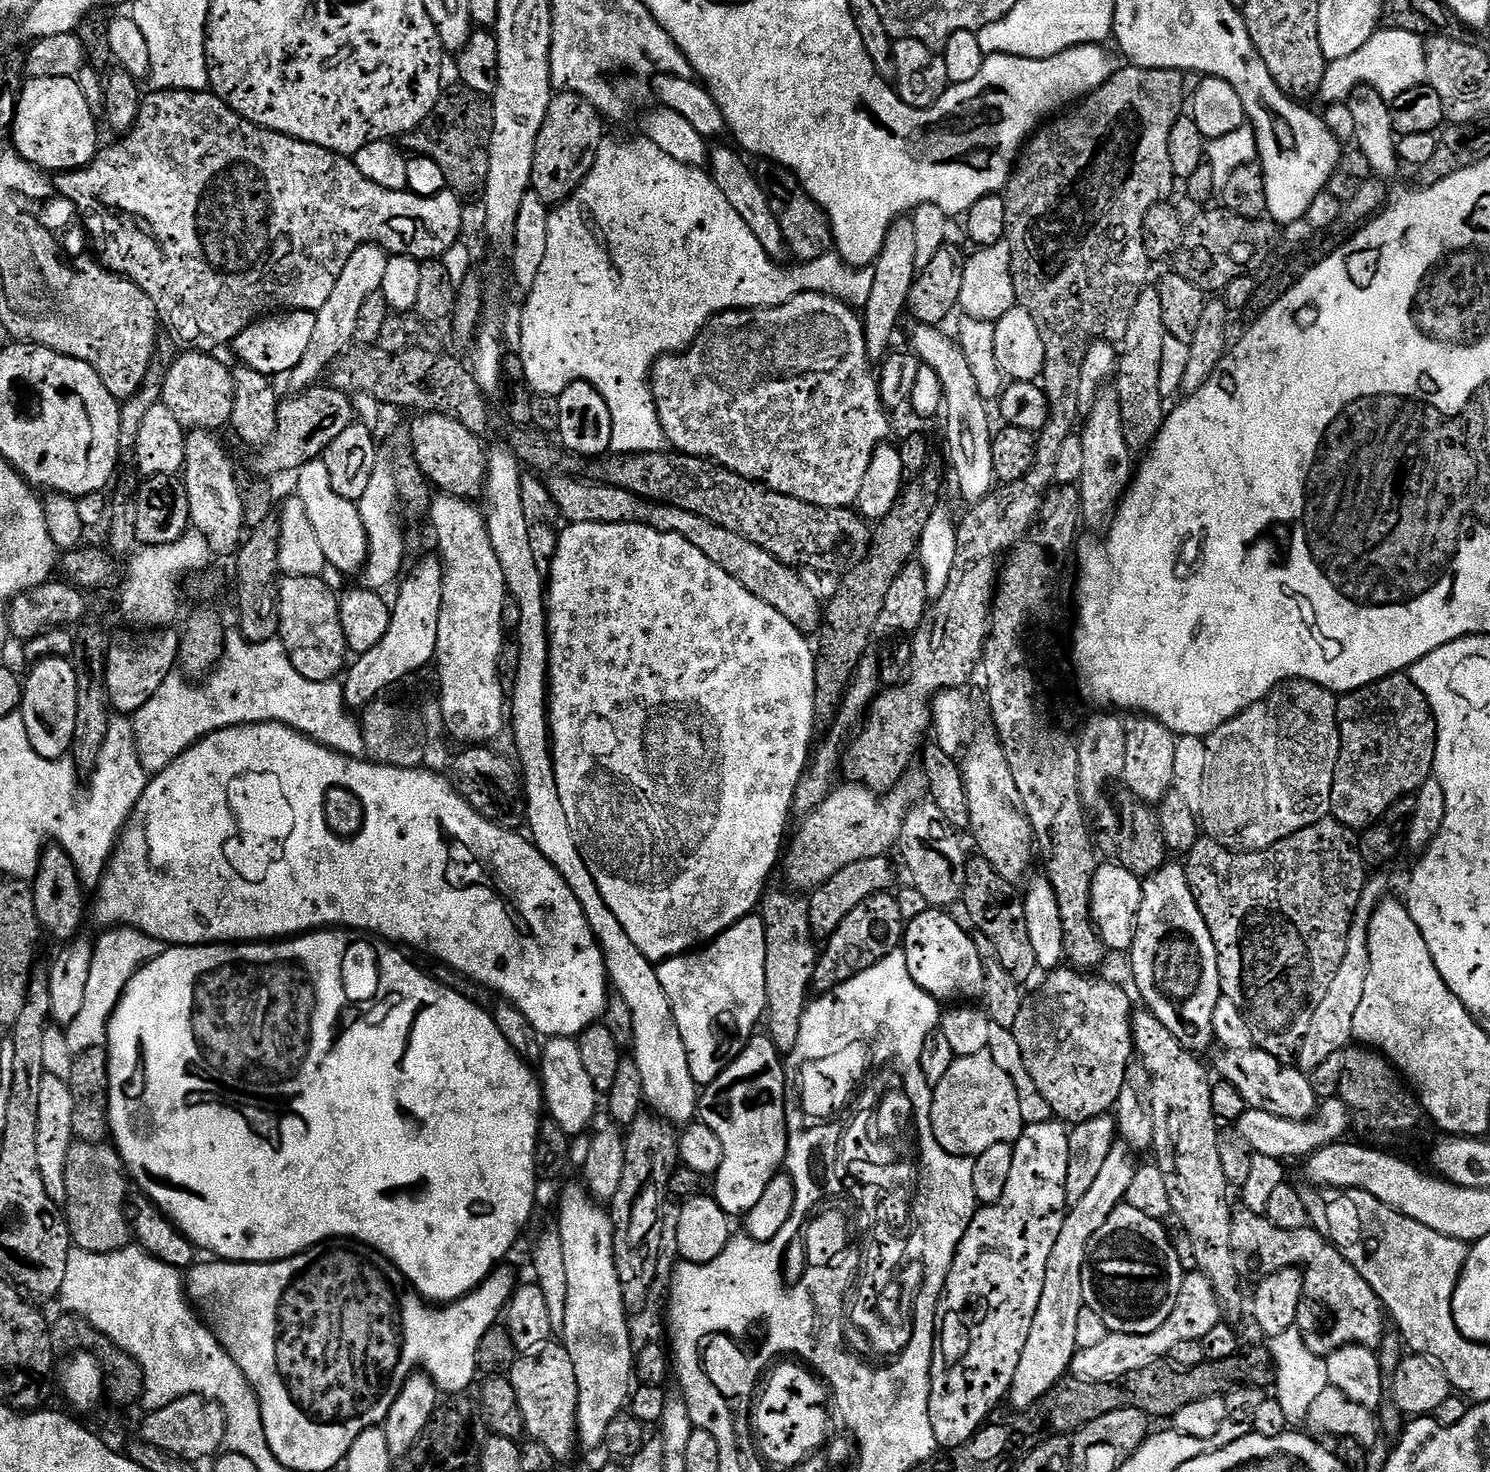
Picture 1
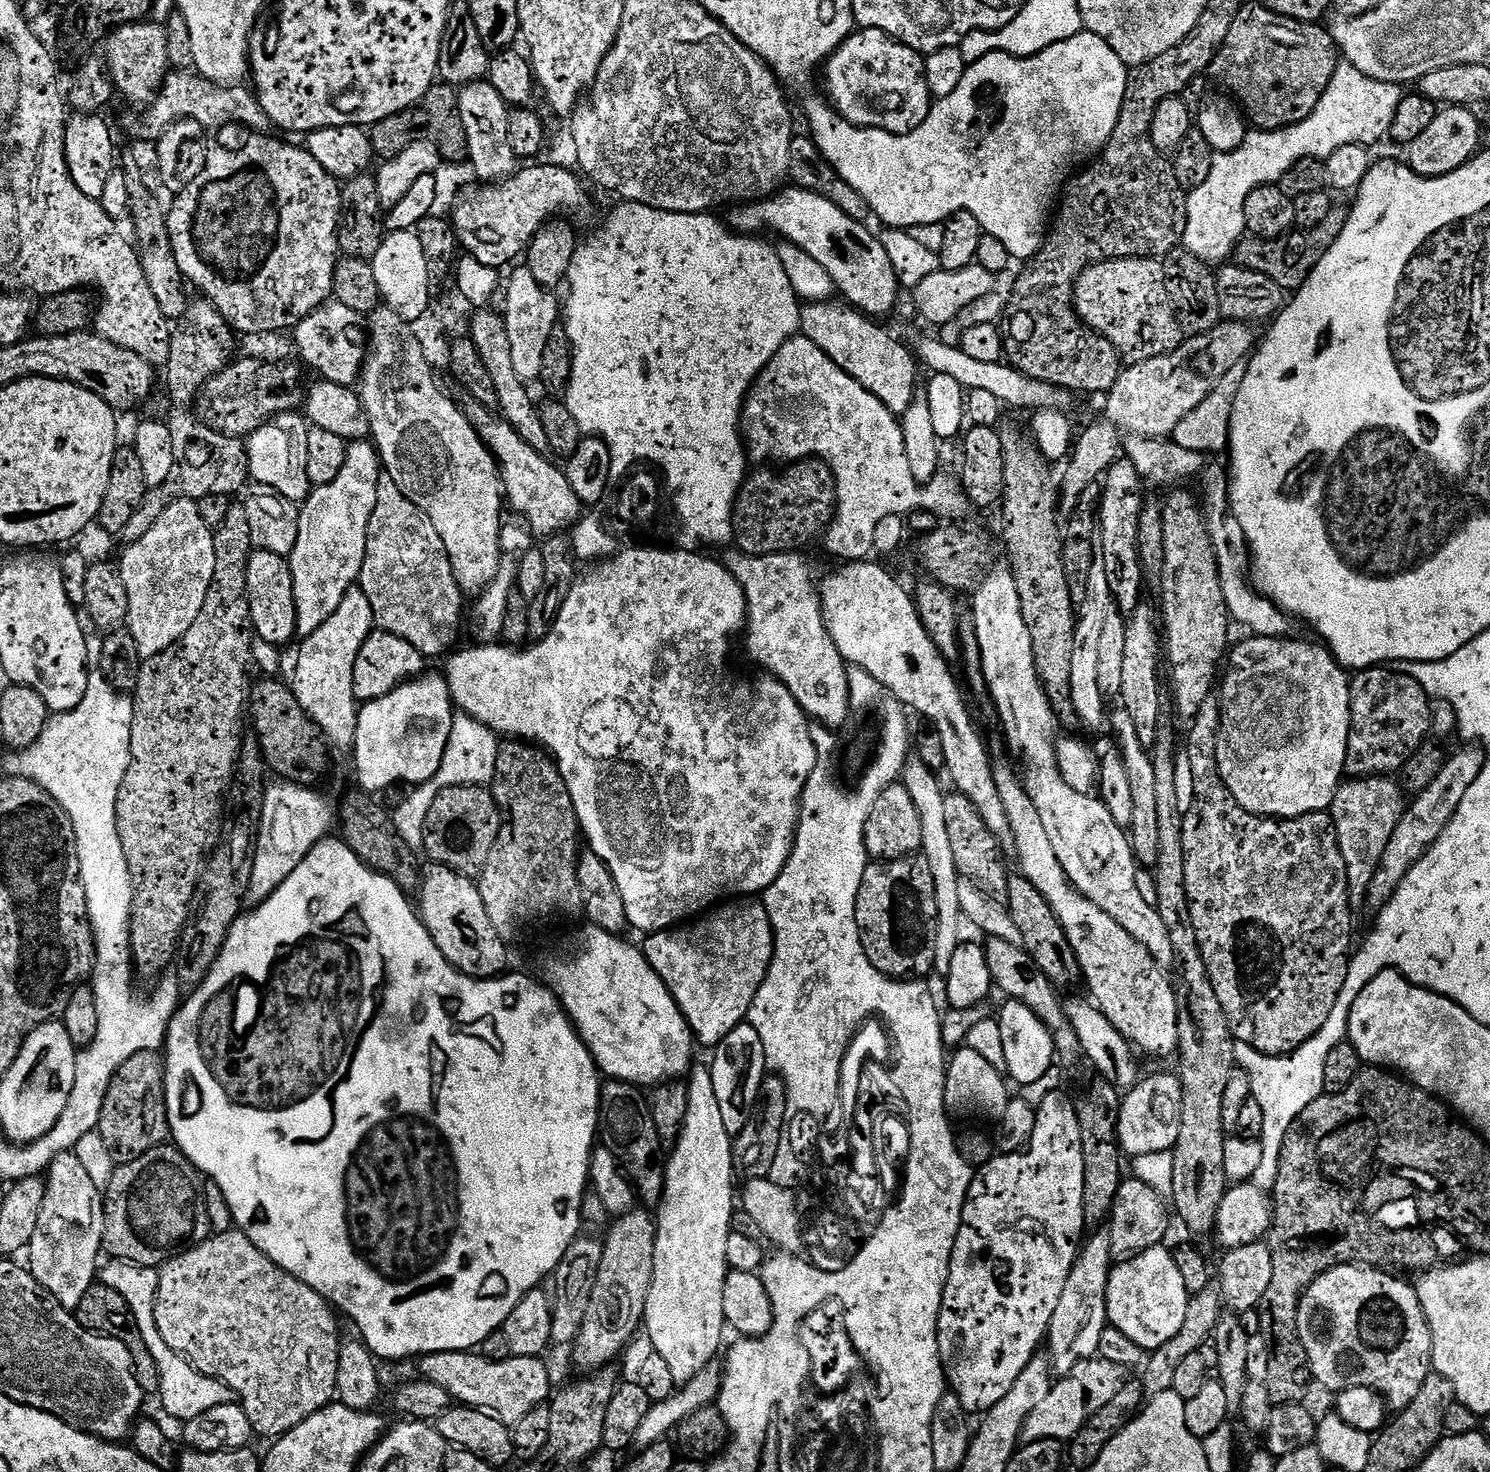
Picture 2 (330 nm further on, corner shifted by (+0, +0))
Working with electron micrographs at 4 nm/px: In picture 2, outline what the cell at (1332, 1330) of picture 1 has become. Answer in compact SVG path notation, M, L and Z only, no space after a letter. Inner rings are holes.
M1362 1264L1334 1265L1333 1268L1326 1270L1318 1278L1314 1278L1314 1282L1310 1282L1310 1286L1305 1288L1304 1293L1300 1296L1297 1322L1299 1338L1303 1346L1305 1346L1306 1354L1308 1355L1308 1368L1312 1371L1313 1381L1317 1385L1321 1384L1324 1388L1336 1388L1335 1390L1372 1388L1383 1395L1385 1405L1393 1413L1398 1413L1406 1406L1410 1406L1410 1402L1414 1402L1419 1388L1422 1387L1422 1382L1426 1382L1426 1378L1434 1369L1432 1366L1432 1331L1426 1322L1426 1314L1422 1310L1422 1302L1411 1283L1407 1284L1406 1281L1399 1280L1398 1277L1391 1276L1391 1274L1396 1275L1380 1266L1365 1266Z

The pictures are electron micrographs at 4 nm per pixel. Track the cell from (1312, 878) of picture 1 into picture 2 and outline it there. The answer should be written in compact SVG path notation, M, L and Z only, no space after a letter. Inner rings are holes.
M1215 695L1202 702L1202 710L1194 719L1188 732L1188 748L1186 754L1190 758L1190 767L1194 773L1194 802L1190 811L1184 814L1184 853L1186 854L1186 894L1190 902L1190 918L1194 918L1194 930L1198 938L1198 946L1202 958L1206 962L1206 970L1210 982L1214 986L1214 994L1218 994L1218 1002L1222 1002L1222 1010L1226 1010L1228 1025L1236 1040L1254 1046L1264 1056L1286 1056L1295 1048L1301 1048L1322 1026L1326 1026L1326 1018L1330 1018L1330 1010L1334 1010L1334 1002L1338 1002L1338 994L1346 982L1352 944L1352 912L1346 862L1342 858L1342 850L1338 846L1336 827L1332 825L1332 817L1328 812L1311 812L1305 816L1297 816L1295 820L1281 820L1266 816L1255 816L1248 812L1230 794L1230 790L1222 782L1218 762L1216 761L1216 743L1220 729L1220 702Z

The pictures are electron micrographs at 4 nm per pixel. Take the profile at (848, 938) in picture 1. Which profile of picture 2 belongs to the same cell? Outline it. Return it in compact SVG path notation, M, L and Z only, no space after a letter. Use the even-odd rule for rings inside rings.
M923 854L869 863L864 871L862 886L856 899L856 921L860 941L866 954L883 976L897 980L928 978L936 967L936 931L938 930L938 902L934 894L934 874L930 874L930 862Z

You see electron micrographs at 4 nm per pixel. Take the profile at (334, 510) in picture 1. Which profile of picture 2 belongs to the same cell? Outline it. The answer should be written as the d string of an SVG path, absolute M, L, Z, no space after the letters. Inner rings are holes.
M287 412L263 424L246 440L249 477L255 483L267 484L269 488L282 494L282 498L290 498L290 502L298 506L303 505L314 487L310 482L310 474L306 474L306 434L308 430L309 425L303 415Z

